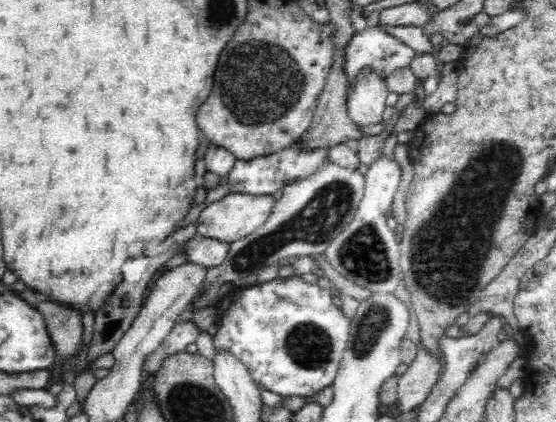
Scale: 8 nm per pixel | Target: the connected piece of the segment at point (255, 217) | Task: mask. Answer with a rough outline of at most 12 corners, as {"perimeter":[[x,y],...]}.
{"perimeter":[[230,193],[204,209],[201,236],[237,241],[272,216],[273,195]]}

